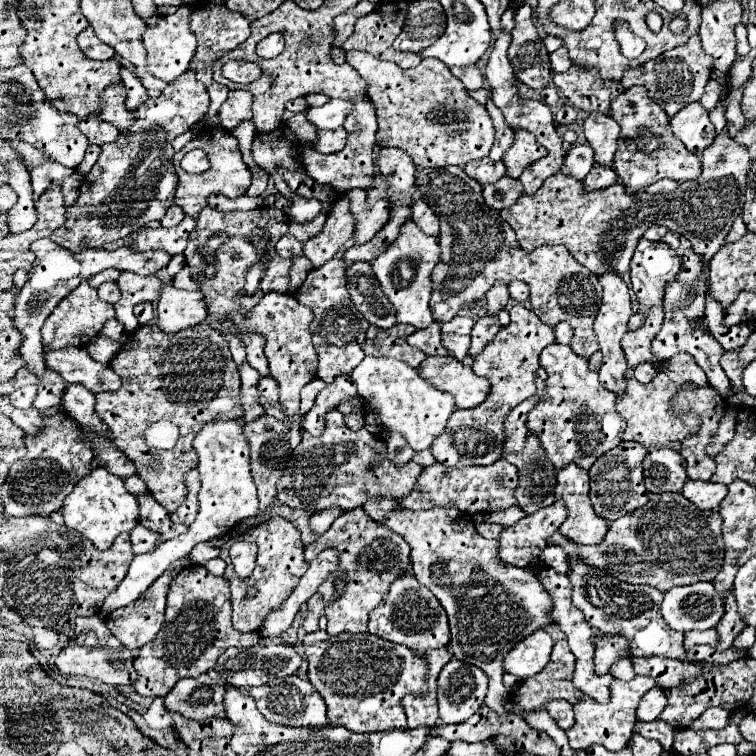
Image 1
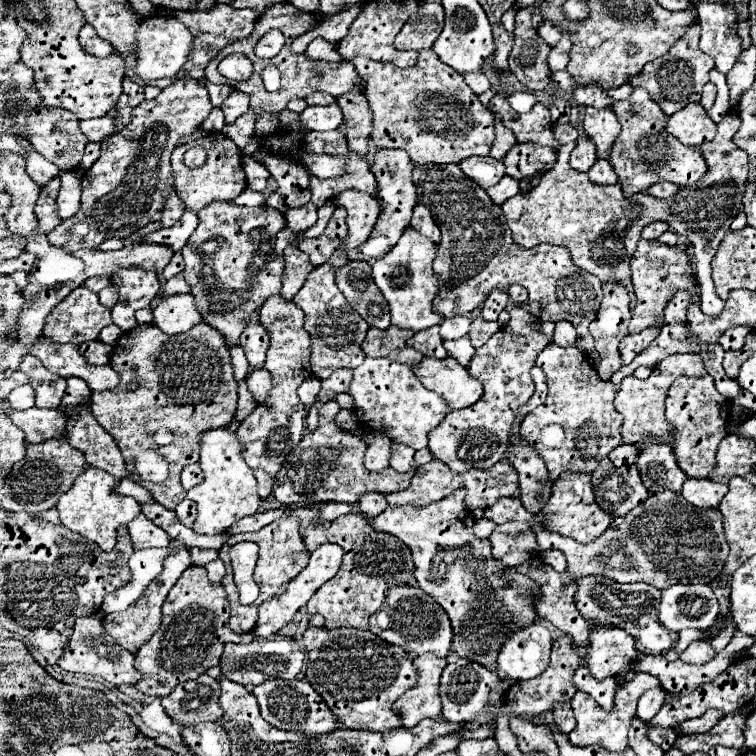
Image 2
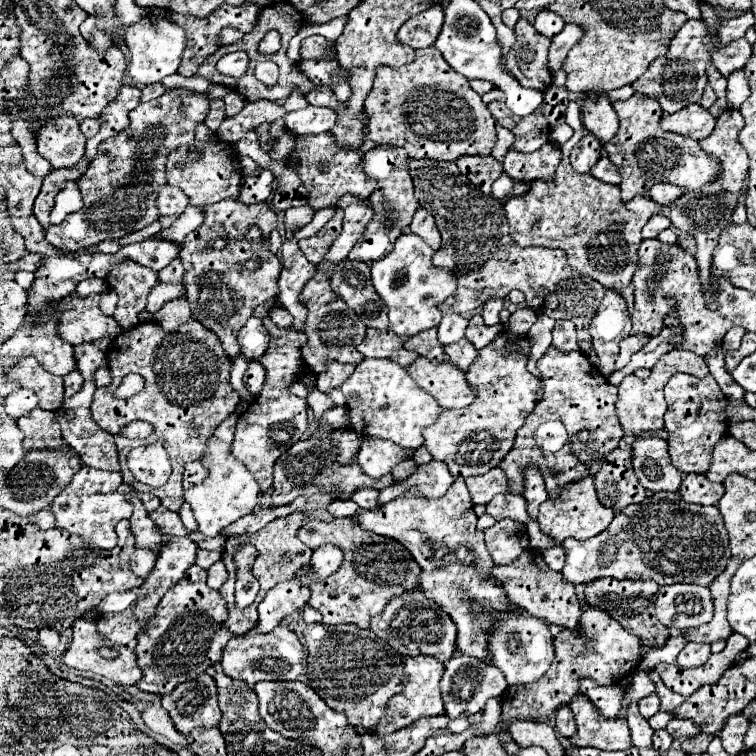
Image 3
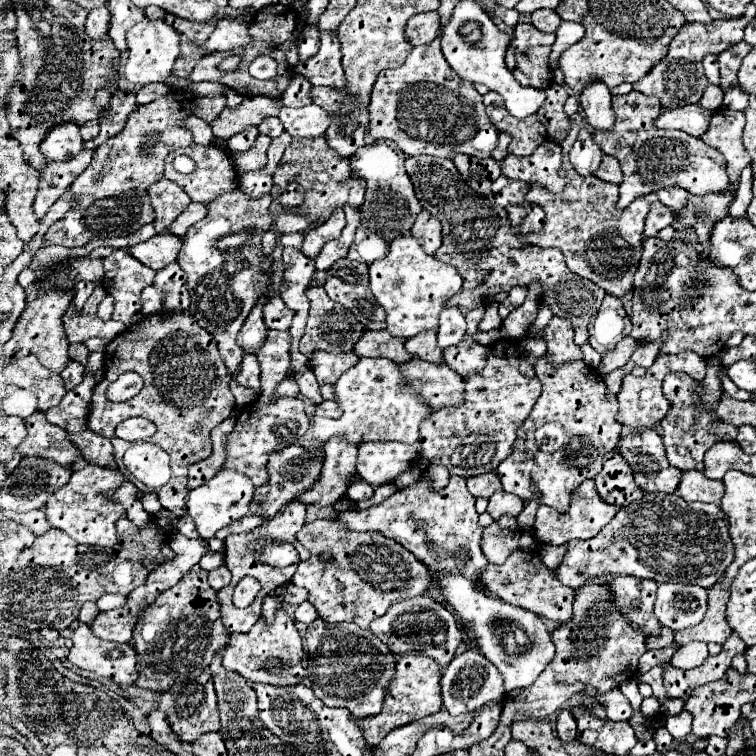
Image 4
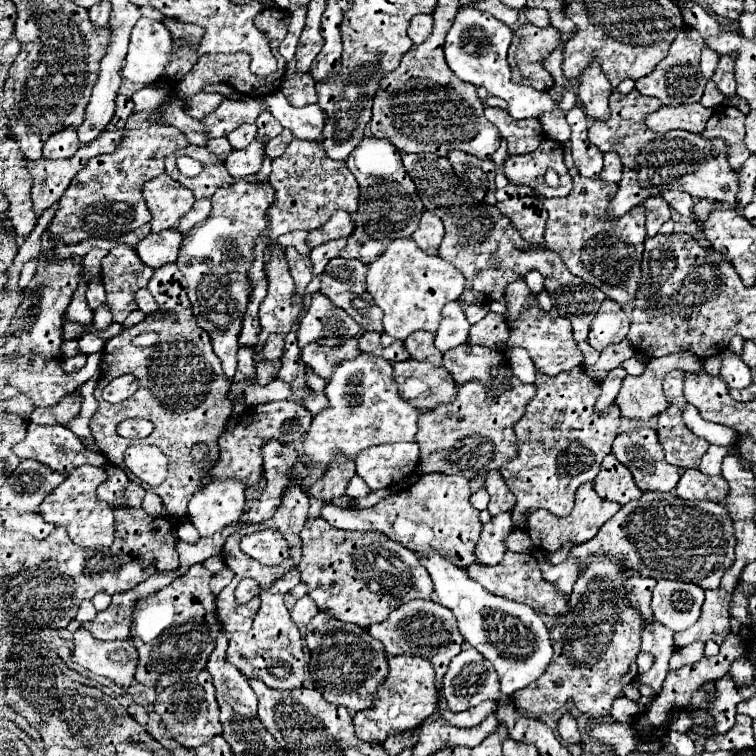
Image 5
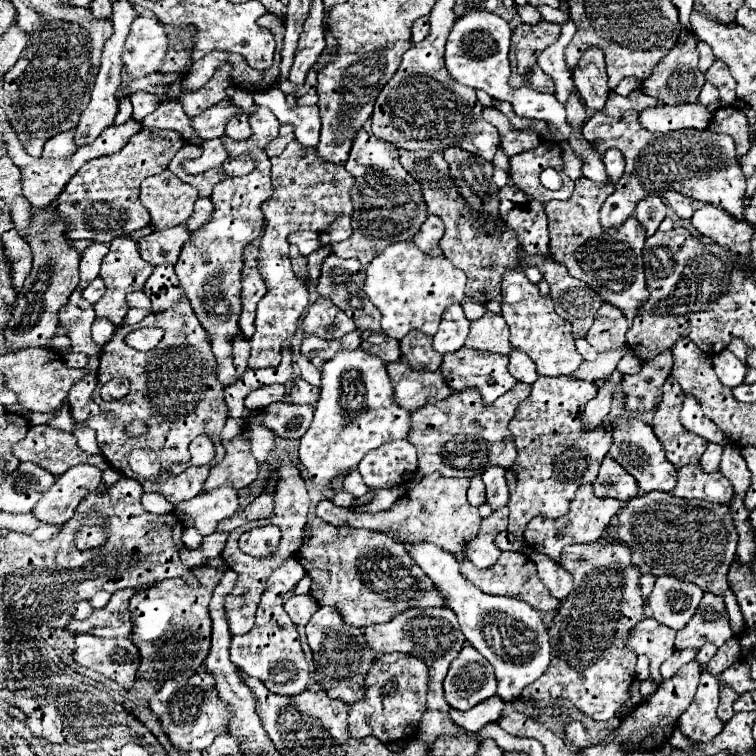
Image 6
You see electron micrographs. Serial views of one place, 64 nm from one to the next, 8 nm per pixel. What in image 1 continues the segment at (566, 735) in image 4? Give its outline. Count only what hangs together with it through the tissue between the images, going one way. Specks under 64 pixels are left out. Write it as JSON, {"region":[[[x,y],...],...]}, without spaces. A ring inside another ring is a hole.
{"region":[[[550,700],[546,704],[546,710],[562,730],[566,730],[566,728],[570,728],[574,724],[574,710],[572,710],[570,702],[566,702],[566,700]]]}

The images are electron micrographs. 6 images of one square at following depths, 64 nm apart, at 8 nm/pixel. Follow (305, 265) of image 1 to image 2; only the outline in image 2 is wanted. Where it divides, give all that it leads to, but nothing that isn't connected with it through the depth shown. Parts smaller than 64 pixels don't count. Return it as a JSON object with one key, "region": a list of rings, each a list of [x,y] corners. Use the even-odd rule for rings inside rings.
{"region":[[[296,246],[286,248],[284,260],[286,260],[286,270],[284,270],[282,294],[286,296],[286,300],[292,300],[296,296],[296,292],[302,288],[308,272],[312,272],[314,266],[310,264],[308,256],[302,250],[298,250]]]}

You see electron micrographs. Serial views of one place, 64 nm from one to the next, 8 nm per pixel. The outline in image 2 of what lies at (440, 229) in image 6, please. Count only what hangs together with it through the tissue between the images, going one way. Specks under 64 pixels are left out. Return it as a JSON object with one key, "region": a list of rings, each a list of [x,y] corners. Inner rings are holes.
{"region":[[[416,204],[416,206],[414,206],[414,214],[412,214],[410,226],[416,228],[420,234],[432,238],[436,244],[440,242],[440,228],[436,226],[432,214],[428,212],[428,208],[426,208],[424,204]]]}

